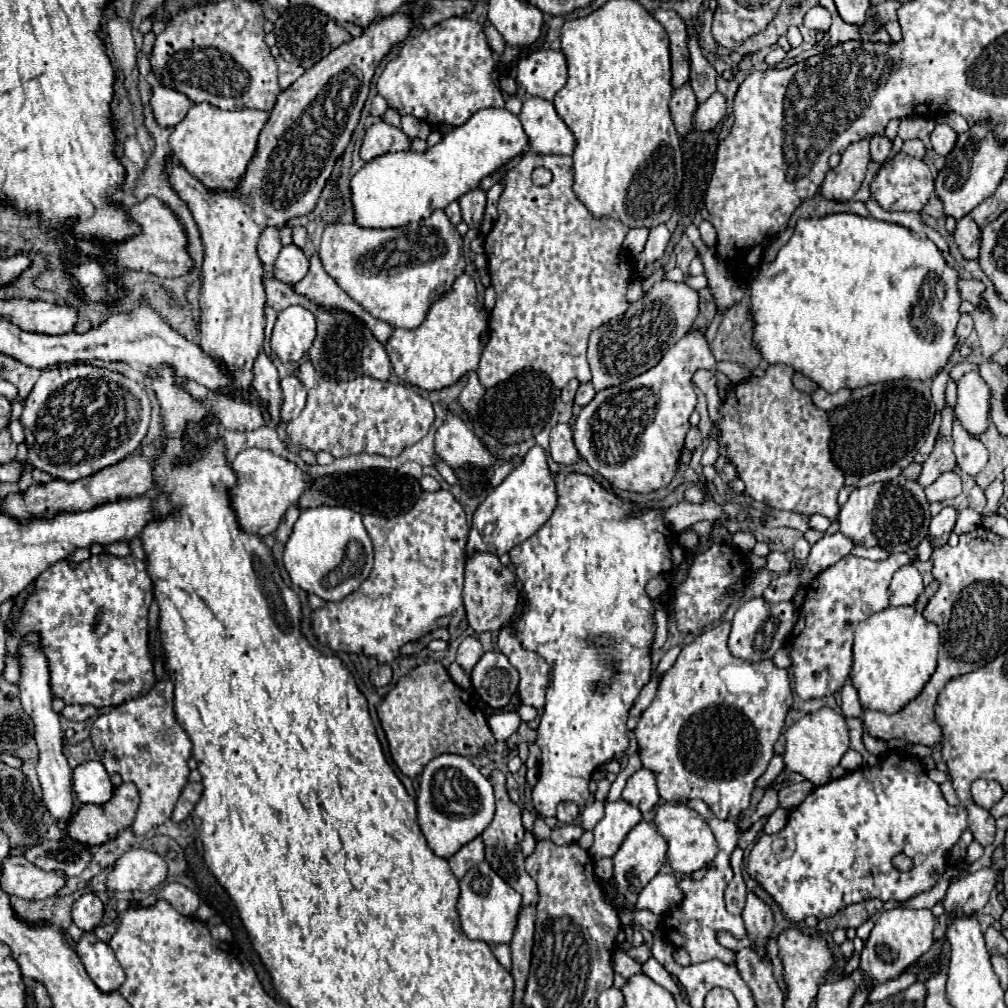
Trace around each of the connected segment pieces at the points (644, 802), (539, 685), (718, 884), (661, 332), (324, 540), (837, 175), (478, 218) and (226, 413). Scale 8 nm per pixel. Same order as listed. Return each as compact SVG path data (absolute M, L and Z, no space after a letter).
M644 767L632 773L622 791L622 799L638 807L642 813L648 813L660 799L656 789L656 773Z
M506 623L498 635L498 649L510 659L510 663L520 673L520 699L526 705L532 705L536 709L544 707L544 695L550 679L550 667L544 661L544 657L526 651L520 647L520 641L510 631L510 625Z
M684 801L686 805L690 805L694 811L698 811L704 821L710 825L710 829L716 835L718 841L718 855L714 857L714 861L708 867L708 873L702 879L692 879L690 875L684 875L678 881L678 889L684 893L682 903L676 905L674 909L670 909L664 915L664 935L666 939L674 945L674 947L682 947L688 951L692 963L702 963L702 961L710 961L710 959L720 959L726 965L734 965L734 951L726 949L724 945L718 943L716 933L718 931L726 931L730 935L734 935L736 939L744 939L746 931L744 931L744 921L740 917L734 917L732 913L726 911L724 907L724 889L726 885L732 881L732 865L730 865L730 855L738 845L738 837L740 837L740 827L736 821L732 819L716 819L716 815L712 815L712 811L708 809L708 805L704 801Z
M662 279L654 283L630 309L618 317L618 325L602 325L590 335L588 363L592 369L592 383L596 391L624 383L660 363L668 349L688 333L694 319L698 317L698 291L686 283L674 283Z
M314 507L306 509L286 543L284 549L284 567L294 585L302 587L308 593L316 593L324 601L340 601L346 595L354 593L372 571L372 541L362 525L362 515L352 511L350 507Z
M862 139L860 143L852 143L844 153L842 153L842 161L838 163L838 167L830 169L828 175L824 177L824 183L820 187L820 195L826 199L834 199L834 201L850 201L854 197L854 193L860 189L862 179L866 175L868 163L870 163L870 141Z
M472 189L464 193L458 199L458 203L462 207L462 219L466 221L466 225L480 229L480 223L484 219L484 209L486 209L486 193L482 189Z
M186 381L186 387L190 395L196 395L196 399L202 399L212 409L224 429L252 431L264 425L264 417L258 405L234 401L226 395L216 395L214 391L206 389L204 385L198 385L196 381Z

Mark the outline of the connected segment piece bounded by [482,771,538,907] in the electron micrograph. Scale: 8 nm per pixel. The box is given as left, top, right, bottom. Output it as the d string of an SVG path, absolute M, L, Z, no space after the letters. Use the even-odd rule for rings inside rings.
M494 771L490 781L494 785L494 793L496 793L496 813L494 813L492 823L482 833L482 839L486 843L486 859L488 859L488 863L492 863L492 869L510 887L514 887L522 895L522 907L536 905L538 903L538 889L536 889L534 879L524 871L524 855L520 851L520 843L522 843L522 837L524 837L524 825L522 825L520 807L510 801L510 797L506 793L506 777L500 771Z

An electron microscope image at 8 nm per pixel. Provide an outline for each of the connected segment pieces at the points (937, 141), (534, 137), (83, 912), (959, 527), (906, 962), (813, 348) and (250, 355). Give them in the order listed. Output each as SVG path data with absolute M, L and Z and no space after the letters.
M936 123L936 129L932 131L930 135L930 141L932 141L932 147L938 155L948 155L956 143L956 137L958 133L948 125L948 123Z
M528 97L518 117L528 135L528 145L532 151L544 155L572 155L576 139L554 111L552 101Z
M84 893L76 899L72 909L72 919L82 931L92 931L104 915L104 905L94 893Z
M966 509L966 511L962 511L962 513L958 515L958 521L956 521L954 531L956 531L958 535L970 533L970 531L974 531L978 525L980 525L980 515L978 515L976 511L972 511L972 509Z
M894 907L890 911L884 911L876 919L874 929L864 943L864 951L860 957L860 969L864 969L864 973L870 975L876 985L898 977L920 955L924 955L924 951L928 951L928 947L934 943L932 931L934 931L934 915L930 909L916 911L916 909Z
M834 213L822 219L800 219L794 227L788 243L778 251L772 263L760 263L748 283L750 289L750 317L754 321L754 347L770 365L784 363L804 377L816 381L828 393L836 393L842 387L856 389L870 383L880 383L884 379L932 379L946 365L946 357L956 349L954 329L960 319L960 295L958 295L958 273L946 265L942 253L930 239L916 239L906 227L896 223L878 221L874 217L860 217L854 213Z
M394 13L378 23L370 23L364 33L348 43L336 47L330 55L320 59L312 69L308 69L302 77L298 77L288 89L280 91L270 117L260 131L256 153L240 179L238 187L232 193L226 191L210 191L206 189L194 175L190 175L176 159L168 161L168 179L174 191L188 203L204 243L204 263L202 263L202 287L200 287L200 347L208 351L214 359L220 359L232 375L236 375L236 383L240 387L252 385L252 363L262 349L264 341L264 285L262 285L262 261L256 253L258 237L266 227L284 227L290 219L308 215L320 193L336 167L336 161L346 151L350 137L358 125L360 111L368 97L370 79L374 69L380 65L384 55L402 39L408 37L412 23L408 23L408 15Z

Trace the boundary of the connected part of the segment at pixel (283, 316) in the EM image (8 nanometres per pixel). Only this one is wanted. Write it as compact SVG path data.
M288 307L280 311L272 337L270 347L282 363L298 361L316 337L316 321L314 315L304 307Z

